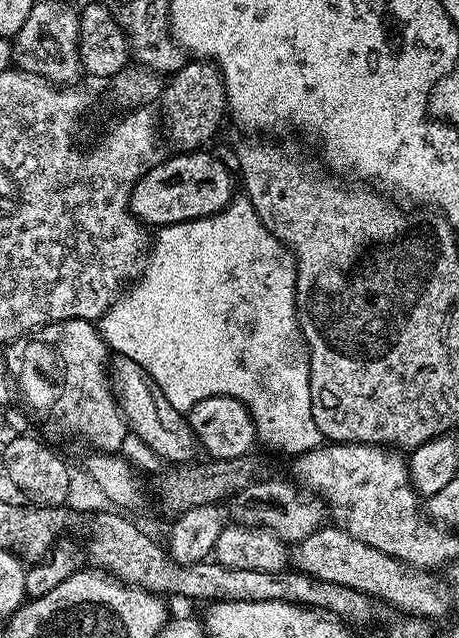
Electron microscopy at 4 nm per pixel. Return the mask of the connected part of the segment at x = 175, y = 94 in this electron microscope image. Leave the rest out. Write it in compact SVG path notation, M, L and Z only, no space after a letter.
M191 59L183 65L181 71L172 74L164 84L159 108L166 119L163 131L166 138L173 140L183 151L195 151L202 148L219 129L226 116L227 97L220 71L210 61Z

